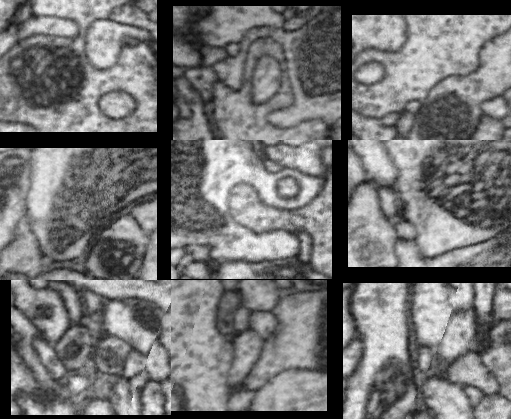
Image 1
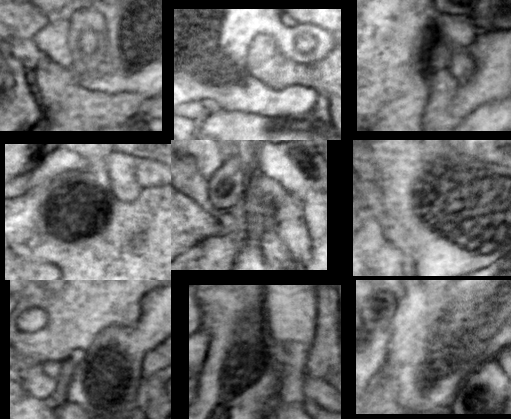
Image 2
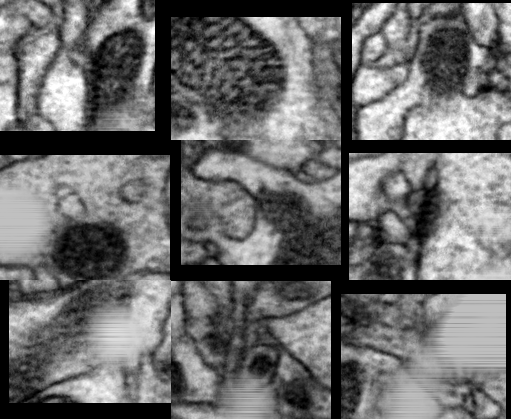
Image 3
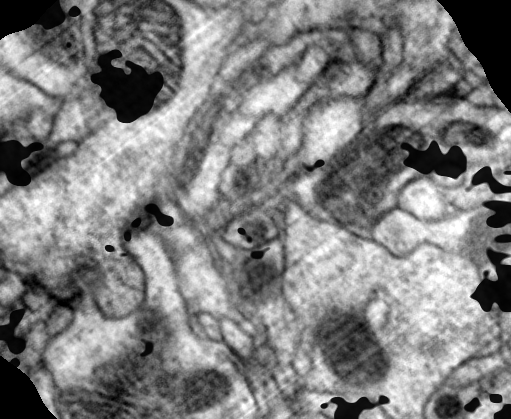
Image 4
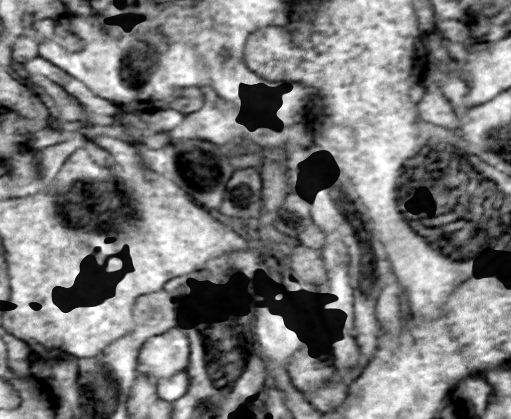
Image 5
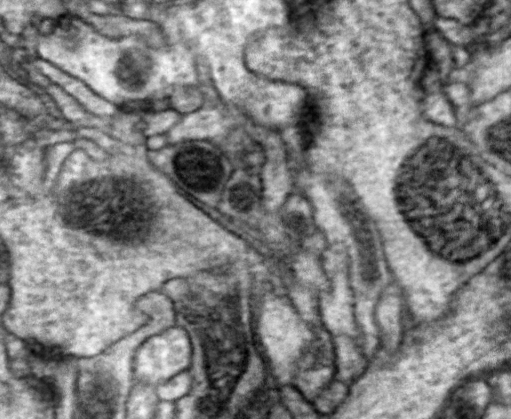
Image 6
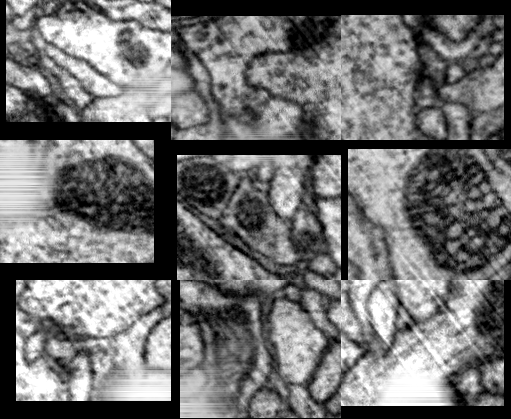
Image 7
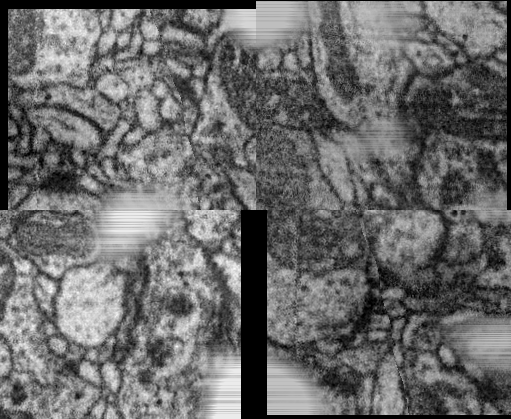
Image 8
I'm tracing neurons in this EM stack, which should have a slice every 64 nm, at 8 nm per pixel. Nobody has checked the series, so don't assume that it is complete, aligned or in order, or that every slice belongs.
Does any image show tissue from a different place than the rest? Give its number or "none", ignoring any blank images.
8

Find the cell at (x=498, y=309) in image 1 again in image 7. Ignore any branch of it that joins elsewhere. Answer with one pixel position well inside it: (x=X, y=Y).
(x=344, y=353)

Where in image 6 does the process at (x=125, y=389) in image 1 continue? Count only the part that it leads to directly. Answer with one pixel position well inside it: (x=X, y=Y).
(x=306, y=300)

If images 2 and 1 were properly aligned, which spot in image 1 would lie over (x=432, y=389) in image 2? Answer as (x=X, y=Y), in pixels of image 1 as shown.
(x=67, y=246)

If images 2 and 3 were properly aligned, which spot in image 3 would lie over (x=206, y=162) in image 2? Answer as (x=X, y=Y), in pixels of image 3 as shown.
(x=275, y=392)

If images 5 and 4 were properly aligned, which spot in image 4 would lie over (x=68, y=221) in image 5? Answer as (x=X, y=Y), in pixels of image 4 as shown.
(x=374, y=355)

